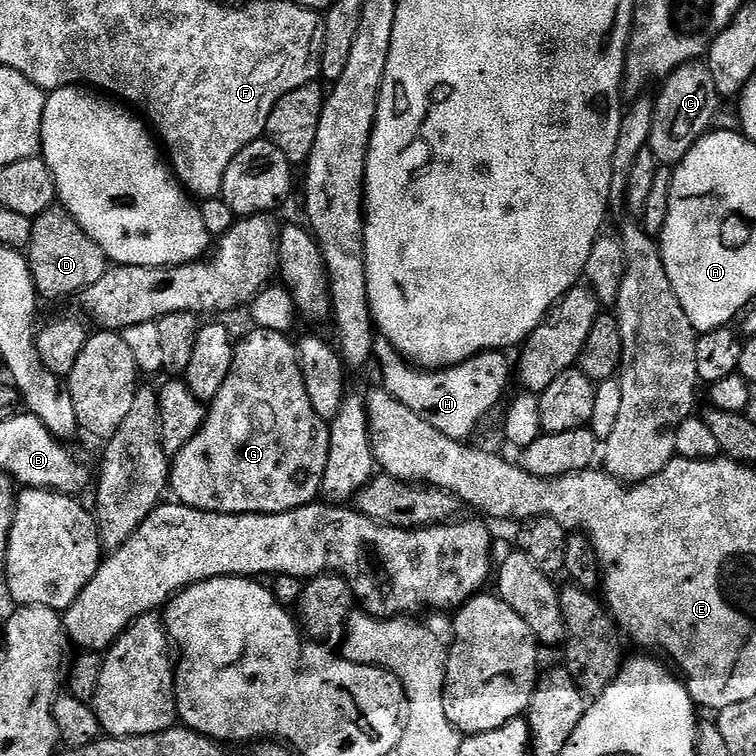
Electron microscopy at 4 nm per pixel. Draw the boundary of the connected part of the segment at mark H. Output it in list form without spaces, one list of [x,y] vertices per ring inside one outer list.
[[[377,339],[375,363],[380,363],[380,380],[383,391],[388,392],[402,406],[414,410],[418,418],[426,418],[434,430],[461,442],[476,432],[476,427],[495,410],[508,388],[508,375],[514,368],[508,365],[503,351],[480,352],[466,362],[443,370],[417,370],[396,351],[390,341]]]

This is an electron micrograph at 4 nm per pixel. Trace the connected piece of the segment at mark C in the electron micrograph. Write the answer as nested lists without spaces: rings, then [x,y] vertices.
[[[700,62],[683,64],[670,73],[659,88],[660,97],[655,97],[652,110],[654,122],[648,148],[654,154],[657,165],[675,166],[682,158],[686,158],[686,154],[690,154],[700,137],[708,135],[713,127],[712,119],[716,116],[716,107],[722,104],[722,97],[716,93],[710,70]]]

